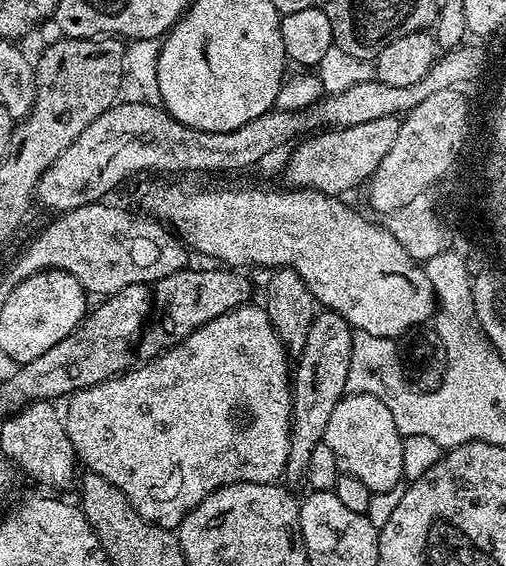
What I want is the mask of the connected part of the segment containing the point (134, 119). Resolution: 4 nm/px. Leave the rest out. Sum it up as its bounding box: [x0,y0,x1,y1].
[35,45,485,213]

